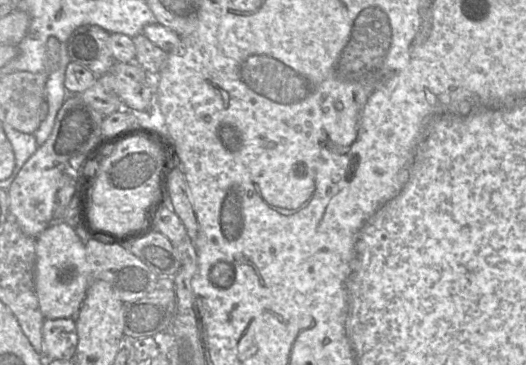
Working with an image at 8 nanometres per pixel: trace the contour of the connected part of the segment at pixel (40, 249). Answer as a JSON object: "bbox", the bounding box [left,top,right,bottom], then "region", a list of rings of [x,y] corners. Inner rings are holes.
{"bbox":[35,223,90,319],"region":[[[60,223],[49,226],[35,238],[35,253],[35,289],[41,313],[45,319],[72,318],[78,313],[90,285],[90,266],[86,260],[85,244],[74,227]]]}

